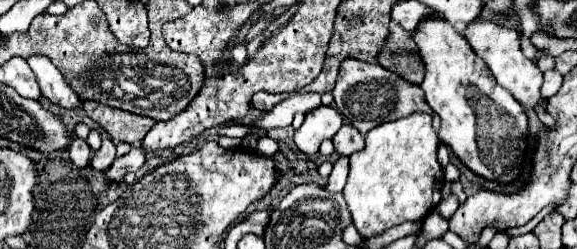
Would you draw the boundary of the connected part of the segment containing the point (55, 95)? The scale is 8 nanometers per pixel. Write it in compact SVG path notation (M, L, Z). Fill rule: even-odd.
M29 56L27 64L35 72L35 78L39 82L41 94L63 108L75 108L79 104L79 96L71 90L71 86L65 82L63 74L53 66L53 62L45 56Z

